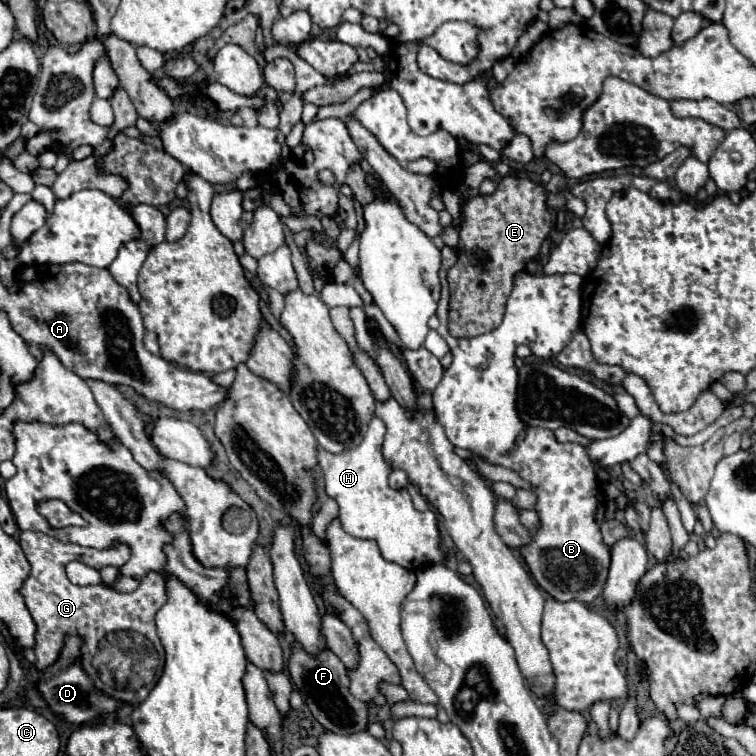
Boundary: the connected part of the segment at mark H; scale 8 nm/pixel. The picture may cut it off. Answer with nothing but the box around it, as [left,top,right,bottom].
[317,418,443,572]

